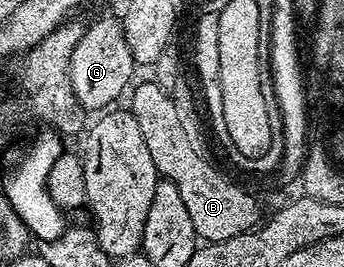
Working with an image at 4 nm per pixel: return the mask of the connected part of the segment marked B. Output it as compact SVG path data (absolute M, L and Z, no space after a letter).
M147 81L138 88L133 88L129 96L128 109L136 117L140 125L140 133L144 133L144 141L148 144L148 153L152 153L152 161L156 165L161 178L172 181L184 206L188 208L188 218L192 220L192 229L196 229L199 240L206 243L228 241L228 237L236 237L245 231L252 231L258 226L259 200L253 199L242 187L237 187L230 179L225 179L204 156L198 155L190 135L186 132L186 123L174 104L174 95L165 91L157 83Z

